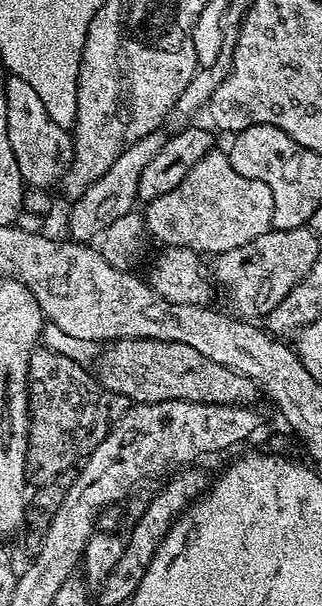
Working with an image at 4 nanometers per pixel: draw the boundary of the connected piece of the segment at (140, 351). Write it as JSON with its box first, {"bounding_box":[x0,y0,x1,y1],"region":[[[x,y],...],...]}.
{"bounding_box":[96,337,260,406],"region":[[[133,337],[127,341],[115,341],[107,344],[106,349],[98,357],[96,376],[105,389],[119,393],[130,403],[147,401],[191,401],[192,403],[208,403],[209,405],[245,405],[253,406],[254,400],[260,397],[259,386],[249,381],[236,371],[228,371],[228,367],[220,367],[220,363],[212,363],[212,359],[204,359],[200,351],[188,347],[188,343],[168,343]]]}

